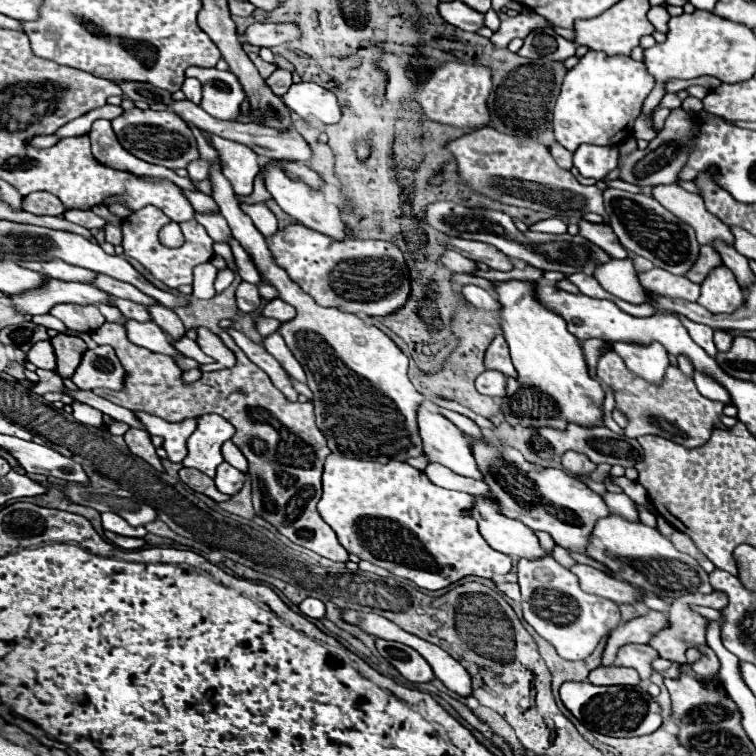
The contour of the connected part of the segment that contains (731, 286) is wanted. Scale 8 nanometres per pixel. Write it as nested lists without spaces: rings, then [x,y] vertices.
[[[719,265],[701,283],[701,295],[697,303],[711,313],[733,313],[743,303],[743,291],[733,273],[729,273],[725,265]]]

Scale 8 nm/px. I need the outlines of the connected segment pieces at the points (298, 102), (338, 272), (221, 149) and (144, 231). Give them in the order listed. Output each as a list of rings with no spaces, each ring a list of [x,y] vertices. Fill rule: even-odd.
[[[293,83],[283,95],[283,103],[305,121],[329,125],[341,119],[341,107],[335,93],[317,83]]]
[[[297,223],[279,229],[273,237],[265,237],[265,241],[275,263],[287,271],[293,283],[297,283],[323,307],[335,307],[361,317],[385,317],[405,305],[407,281],[411,291],[409,267],[401,249],[397,249],[391,241],[333,241],[333,237],[313,233],[313,229],[305,229]]]
[[[211,135],[211,145],[219,153],[223,175],[229,179],[235,193],[249,195],[253,191],[253,181],[259,173],[257,155],[249,147],[229,139],[221,139],[217,135]]]
[[[143,207],[137,213],[131,213],[123,221],[123,251],[127,257],[137,259],[145,269],[149,269],[157,279],[161,279],[167,287],[181,287],[193,283],[193,267],[199,263],[205,263],[213,257],[213,241],[209,241],[209,235],[205,233],[205,227],[197,225],[197,221],[183,221],[181,231],[185,235],[185,243],[179,249],[167,249],[159,241],[159,231],[163,225],[169,223],[169,217],[157,209],[157,207]]]

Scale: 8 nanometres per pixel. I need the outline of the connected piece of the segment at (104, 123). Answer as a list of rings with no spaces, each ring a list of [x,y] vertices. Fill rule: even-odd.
[[[107,119],[95,121],[93,127],[91,127],[89,137],[91,137],[91,153],[93,153],[93,157],[99,163],[105,163],[107,167],[127,171],[127,173],[133,173],[133,175],[143,175],[143,177],[161,177],[161,179],[175,181],[175,185],[179,185],[181,189],[195,189],[189,177],[183,179],[183,177],[175,175],[171,169],[167,169],[167,167],[145,163],[145,161],[133,157],[129,151],[125,151],[119,145],[119,141],[117,141],[117,137],[115,137],[115,133],[111,129],[111,121],[107,121]]]

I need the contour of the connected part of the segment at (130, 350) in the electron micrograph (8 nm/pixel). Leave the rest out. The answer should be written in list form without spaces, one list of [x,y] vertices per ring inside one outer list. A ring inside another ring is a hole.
[[[105,323],[97,331],[101,331],[101,339],[107,339],[105,343],[111,343],[125,369],[125,389],[121,389],[121,393],[113,393],[111,389],[95,389],[95,395],[131,411],[157,415],[171,423],[207,413],[221,415],[235,427],[233,443],[249,461],[255,515],[269,521],[295,545],[311,549],[313,553],[337,563],[349,561],[349,553],[339,545],[333,529],[317,513],[323,461],[331,451],[325,435],[315,425],[315,413],[309,401],[289,403],[283,393],[273,387],[269,377],[261,373],[261,369],[257,369],[257,365],[253,365],[241,349],[237,349],[225,329],[217,335],[235,353],[237,363],[231,369],[203,372],[201,379],[195,383],[181,381],[183,369],[177,367],[171,357],[133,345],[127,339],[123,325]]]

